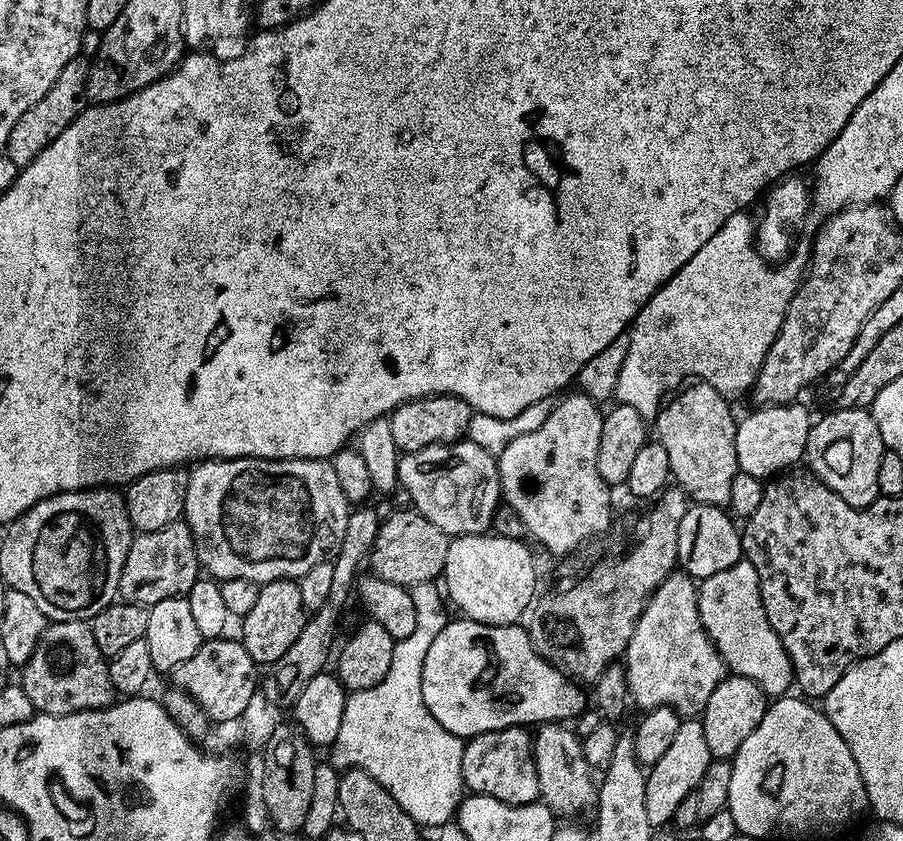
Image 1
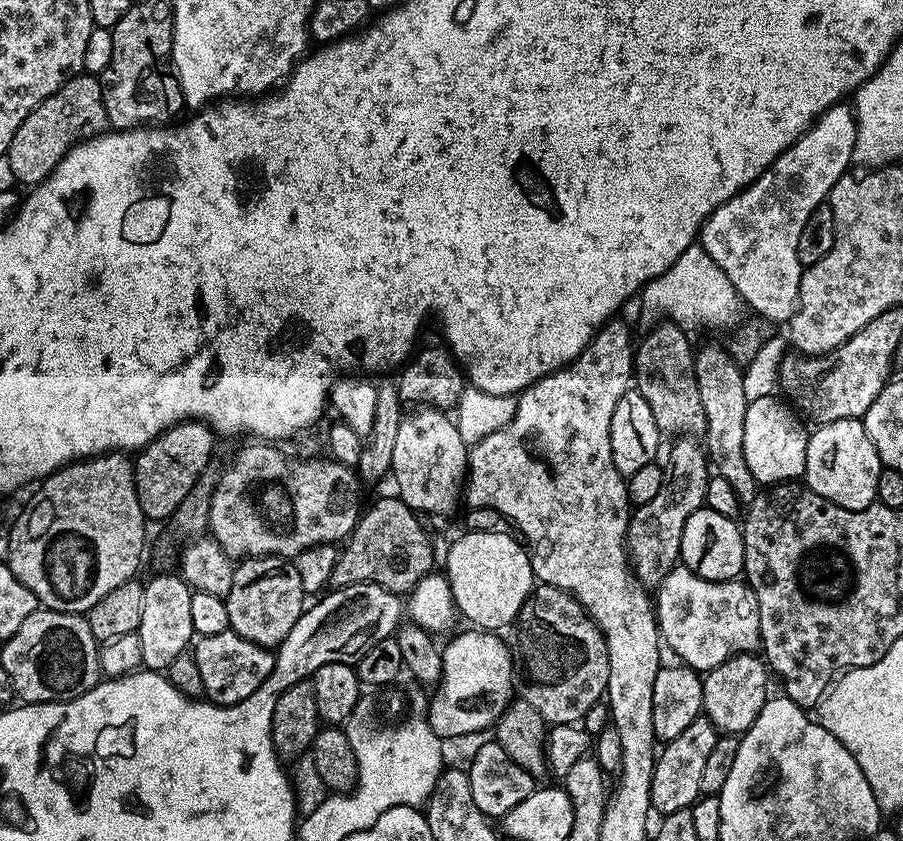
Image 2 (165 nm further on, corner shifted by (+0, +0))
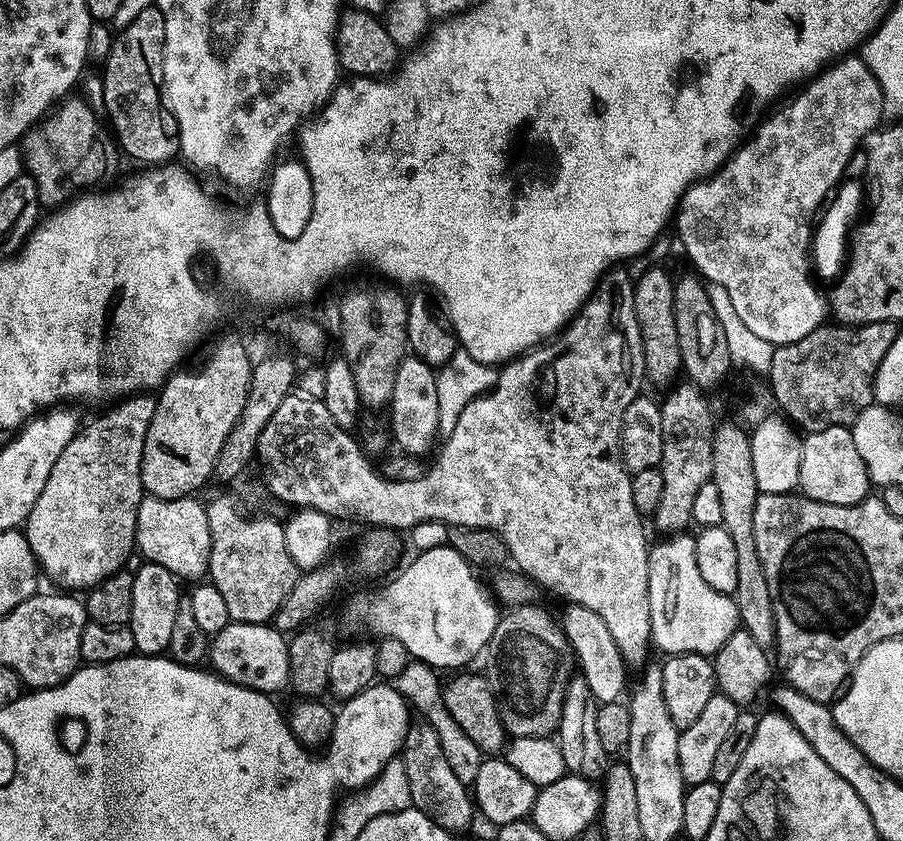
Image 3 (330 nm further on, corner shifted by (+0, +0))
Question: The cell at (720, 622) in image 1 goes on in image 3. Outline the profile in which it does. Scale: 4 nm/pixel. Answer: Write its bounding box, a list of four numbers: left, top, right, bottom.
[648,534,740,658]

